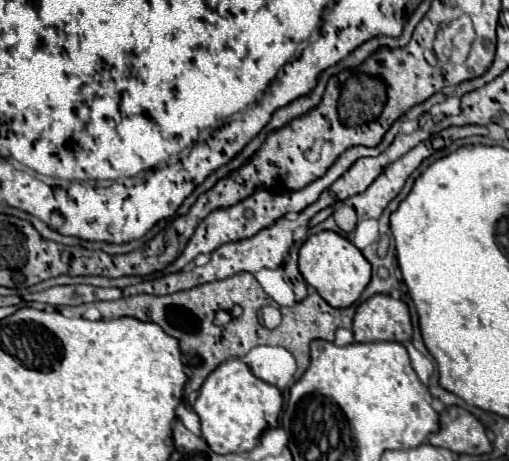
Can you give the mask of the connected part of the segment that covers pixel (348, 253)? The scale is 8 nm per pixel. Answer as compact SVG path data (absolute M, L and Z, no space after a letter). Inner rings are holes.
M321 231L311 235L299 249L299 271L303 279L337 309L351 307L371 281L371 265L363 253L343 235L335 231Z

